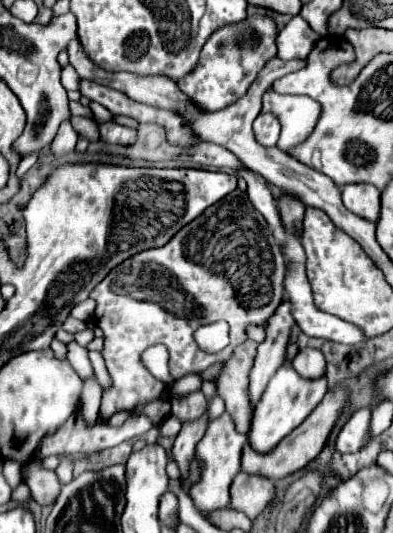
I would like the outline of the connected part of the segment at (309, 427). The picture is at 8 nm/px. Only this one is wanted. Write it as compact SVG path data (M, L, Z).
M336 387L336 389L330 389L326 393L326 397L322 399L322 403L310 413L310 417L298 427L294 429L288 437L284 437L270 453L258 453L250 447L250 443L244 445L242 449L242 471L250 473L250 475L260 475L260 477L268 477L270 481L278 481L294 471L300 471L302 467L306 467L324 447L326 439L328 439L328 433L332 431L338 415L342 413L346 405L346 393L342 387Z

